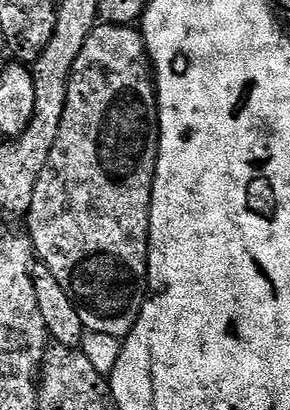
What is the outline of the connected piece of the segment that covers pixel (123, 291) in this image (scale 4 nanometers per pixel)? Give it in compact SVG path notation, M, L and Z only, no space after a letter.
M101 22L92 30L82 45L82 53L78 53L78 61L74 61L74 69L70 73L68 92L66 93L66 109L62 113L62 129L58 129L58 141L54 141L54 149L50 149L50 157L46 161L46 169L42 169L42 177L38 177L38 185L34 185L34 201L30 201L30 209L26 216L26 232L32 239L33 249L39 262L54 273L58 285L66 289L66 293L74 301L78 309L78 317L82 317L85 329L94 333L106 333L117 337L127 337L136 328L144 300L148 298L148 222L152 208L152 186L156 180L156 162L160 152L160 124L156 106L156 81L152 73L152 65L148 58L148 50L144 44L144 36L135 26L118 23Z

